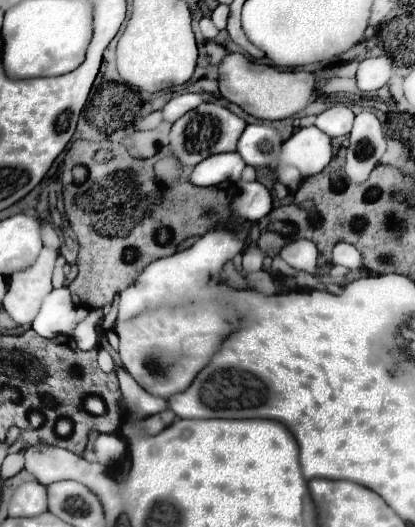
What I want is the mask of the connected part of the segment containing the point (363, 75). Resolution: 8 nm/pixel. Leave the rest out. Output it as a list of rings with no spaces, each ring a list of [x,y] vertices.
[[[383,54],[377,58],[367,58],[359,64],[357,70],[357,86],[363,92],[371,92],[371,90],[379,90],[383,88],[389,78],[393,74],[393,60],[391,56]]]

